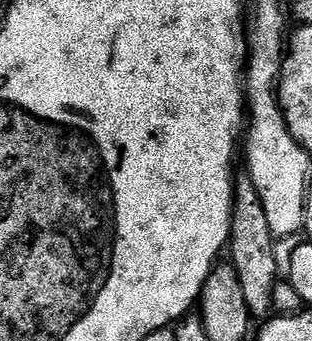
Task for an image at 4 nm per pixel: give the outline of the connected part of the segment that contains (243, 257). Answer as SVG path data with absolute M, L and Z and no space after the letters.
M249 174L237 176L234 184L234 212L230 222L229 266L234 268L240 281L240 290L244 292L244 305L248 305L251 316L255 320L266 321L274 311L272 293L280 282L276 265L276 240L272 228L268 226L268 217L264 214L264 205L260 202L260 193L256 193L256 185L252 185Z

